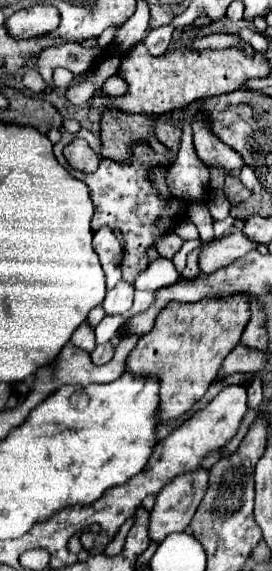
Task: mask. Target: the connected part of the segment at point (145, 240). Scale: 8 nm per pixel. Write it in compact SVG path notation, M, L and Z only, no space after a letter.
M63 132L63 138L61 142L55 144L55 156L57 160L75 176L79 178L81 182L85 182L89 186L89 196L95 204L95 214L93 214L93 222L91 222L91 228L97 230L99 226L107 224L109 228L113 230L119 230L123 234L123 240L125 240L125 256L123 256L123 280L133 284L135 276L147 268L149 260L147 260L147 248L155 244L155 238L165 234L169 230L169 224L173 220L173 224L177 224L179 220L185 218L185 208L187 204L183 200L177 200L177 198L161 198L151 180L149 180L149 170L151 166L155 164L163 164L163 166L169 166L169 160L165 156L159 156L155 154L153 150L141 146L141 144L135 144L135 150L133 150L133 156L129 160L129 164L119 164L119 162L113 162L109 158L101 158L101 164L97 168L95 174L83 174L83 172L77 172L73 168L69 168L67 160L63 158L63 148L73 140L73 134L67 134Z

